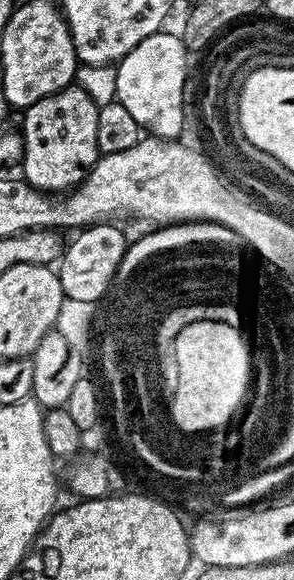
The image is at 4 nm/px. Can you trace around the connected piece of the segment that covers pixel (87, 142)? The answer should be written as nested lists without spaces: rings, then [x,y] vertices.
[[[75,84],[26,108],[21,122],[21,138],[25,143],[21,146],[20,173],[24,181],[46,192],[68,192],[76,188],[99,157],[95,140],[98,109],[95,100]]]

